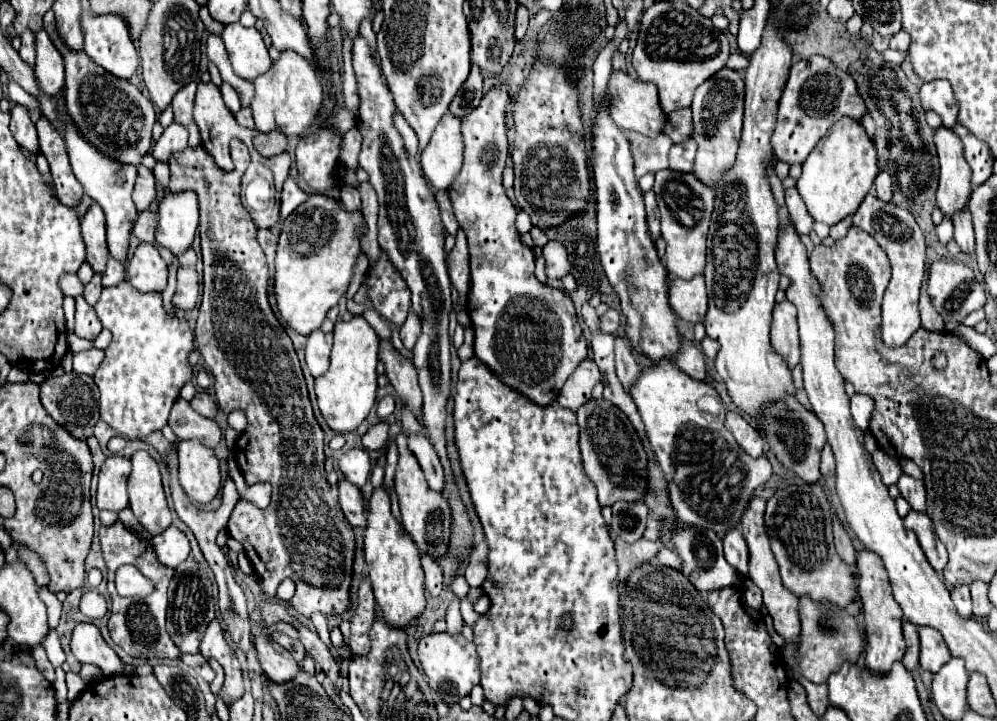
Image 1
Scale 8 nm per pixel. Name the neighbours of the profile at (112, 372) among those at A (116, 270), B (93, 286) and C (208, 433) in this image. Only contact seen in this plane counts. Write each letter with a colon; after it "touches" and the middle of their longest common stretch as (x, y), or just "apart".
A: touches (115, 285)
B: touches (98, 297)
C: touches (170, 411)

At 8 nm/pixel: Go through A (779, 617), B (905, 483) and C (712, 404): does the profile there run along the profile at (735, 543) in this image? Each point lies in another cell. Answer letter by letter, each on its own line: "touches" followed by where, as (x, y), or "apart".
A: touches (748, 550)
B: apart
C: touches (729, 530)

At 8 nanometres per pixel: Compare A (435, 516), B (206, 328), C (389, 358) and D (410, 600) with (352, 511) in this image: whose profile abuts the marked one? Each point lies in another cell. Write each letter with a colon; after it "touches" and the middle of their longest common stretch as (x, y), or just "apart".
A: apart
B: touches (341, 508)
C: apart
D: touches (367, 514)

